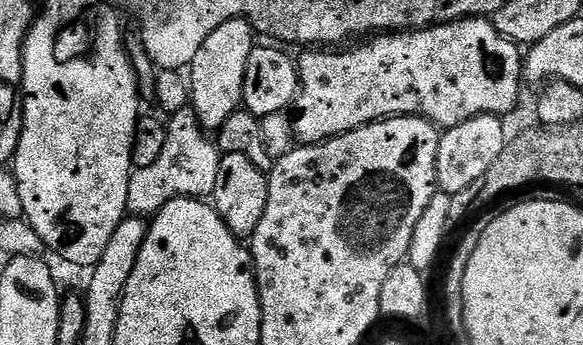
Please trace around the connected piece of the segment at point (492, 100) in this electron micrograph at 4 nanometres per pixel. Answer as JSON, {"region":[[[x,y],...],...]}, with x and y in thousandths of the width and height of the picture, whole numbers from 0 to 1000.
{"region":[[[794,55],[789,61],[770,61],[767,72],[741,72],[734,84],[705,84],[702,90],[669,90],[660,101],[642,101],[626,125],[614,125],[609,142],[600,142],[595,154],[587,148],[525,148],[509,180],[515,214],[515,267],[508,296],[511,342],[504,351],[504,386],[520,420],[544,420],[547,409],[561,409],[566,397],[588,397],[597,380],[616,374],[621,362],[636,362],[640,351],[657,351],[662,339],[679,339],[684,333],[702,333],[707,339],[726,339],[729,351],[738,351],[760,377],[782,368],[789,357],[803,357],[818,339],[839,339],[842,333],[870,333],[889,304],[889,290],[895,281],[899,261],[899,226],[895,194],[899,186],[897,157],[890,133],[883,130],[858,90],[851,90],[846,58],[840,55]]]}

